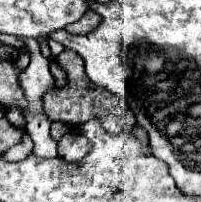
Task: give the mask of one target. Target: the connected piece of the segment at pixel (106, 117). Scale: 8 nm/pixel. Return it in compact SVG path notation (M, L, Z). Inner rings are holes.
M64 50L58 56L58 60L60 60L60 66L68 74L68 86L62 88L62 90L54 88L54 90L44 94L44 110L46 110L50 120L62 120L62 122L72 125L81 125L97 117L101 119L102 126L110 134L120 134L120 132L128 130L132 124L136 124L132 110L126 106L126 102L122 98L118 98L116 94L112 94L112 92L96 86L94 82L90 82L90 78L86 76L86 70L84 70L84 62L74 50Z

